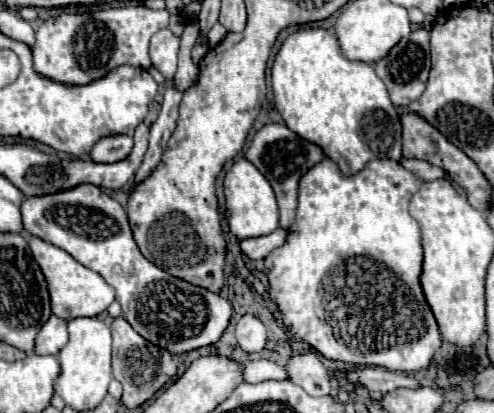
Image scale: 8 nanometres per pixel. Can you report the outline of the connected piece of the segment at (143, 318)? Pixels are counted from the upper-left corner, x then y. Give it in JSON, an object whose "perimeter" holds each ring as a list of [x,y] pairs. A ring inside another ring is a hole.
{"perimeter":[[[78,185],[76,189],[56,195],[26,197],[22,203],[22,219],[28,233],[68,251],[84,267],[100,273],[106,283],[116,289],[122,317],[146,341],[170,351],[172,355],[184,355],[192,349],[214,345],[226,331],[232,317],[230,301],[218,293],[172,277],[150,263],[132,237],[124,207],[108,197],[100,187]],[[142,293],[144,303],[140,301]]]}

